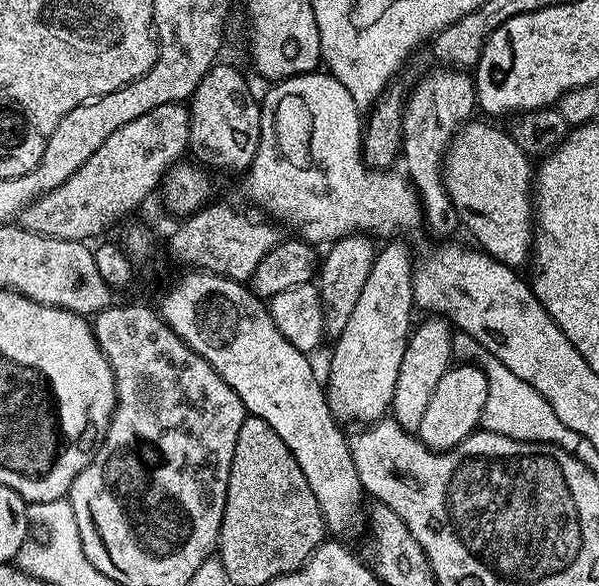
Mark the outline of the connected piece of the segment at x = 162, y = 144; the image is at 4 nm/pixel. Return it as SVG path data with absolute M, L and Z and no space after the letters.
M170 103L169 105L157 105L157 109L149 109L142 117L137 117L137 121L129 121L129 125L121 125L57 189L46 191L46 193L35 199L19 215L18 226L27 231L32 231L38 235L48 235L58 239L68 239L69 241L91 241L94 235L99 235L102 231L107 231L118 219L126 217L130 211L135 211L151 195L151 190L158 188L163 182L163 176L167 174L170 167L175 166L184 158L183 154L188 154L191 145L191 113L183 103Z

